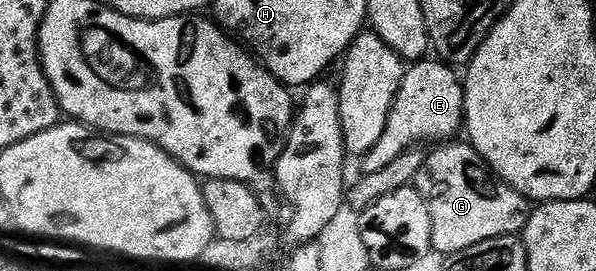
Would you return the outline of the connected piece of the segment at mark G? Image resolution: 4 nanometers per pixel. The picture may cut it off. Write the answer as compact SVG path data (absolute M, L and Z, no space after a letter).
M449 140L433 150L436 151L425 157L414 187L430 212L432 249L436 254L457 254L482 244L482 240L503 234L519 235L523 231L530 213L529 199L501 182L471 142Z

